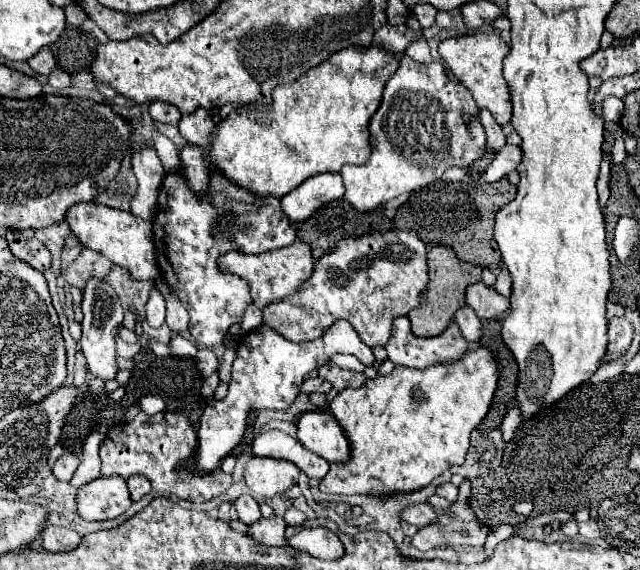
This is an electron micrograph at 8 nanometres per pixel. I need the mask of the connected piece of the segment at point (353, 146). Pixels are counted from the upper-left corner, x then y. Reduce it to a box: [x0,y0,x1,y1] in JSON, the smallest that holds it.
[179,48,397,222]

